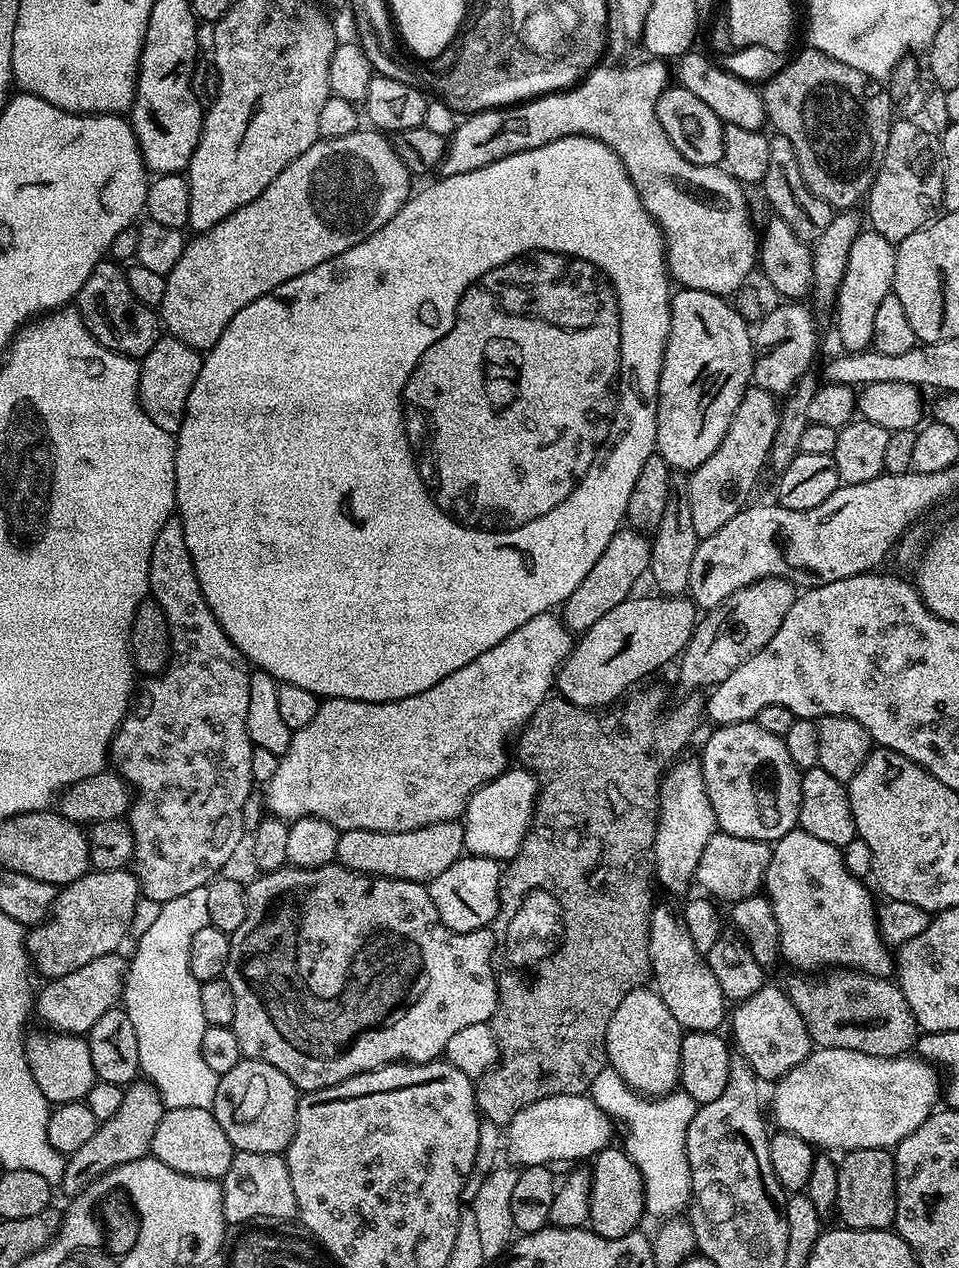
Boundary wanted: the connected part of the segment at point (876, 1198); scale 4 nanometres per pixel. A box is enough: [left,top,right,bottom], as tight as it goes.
[835,1148,896,1230]

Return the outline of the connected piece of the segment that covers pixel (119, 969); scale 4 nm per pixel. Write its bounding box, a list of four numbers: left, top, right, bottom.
[34,954,126,1034]

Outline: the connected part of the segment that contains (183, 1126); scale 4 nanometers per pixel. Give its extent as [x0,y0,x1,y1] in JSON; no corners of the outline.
[151,1108,234,1180]

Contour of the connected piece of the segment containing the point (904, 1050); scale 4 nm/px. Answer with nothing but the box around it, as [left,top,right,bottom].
[786,970,918,1056]

